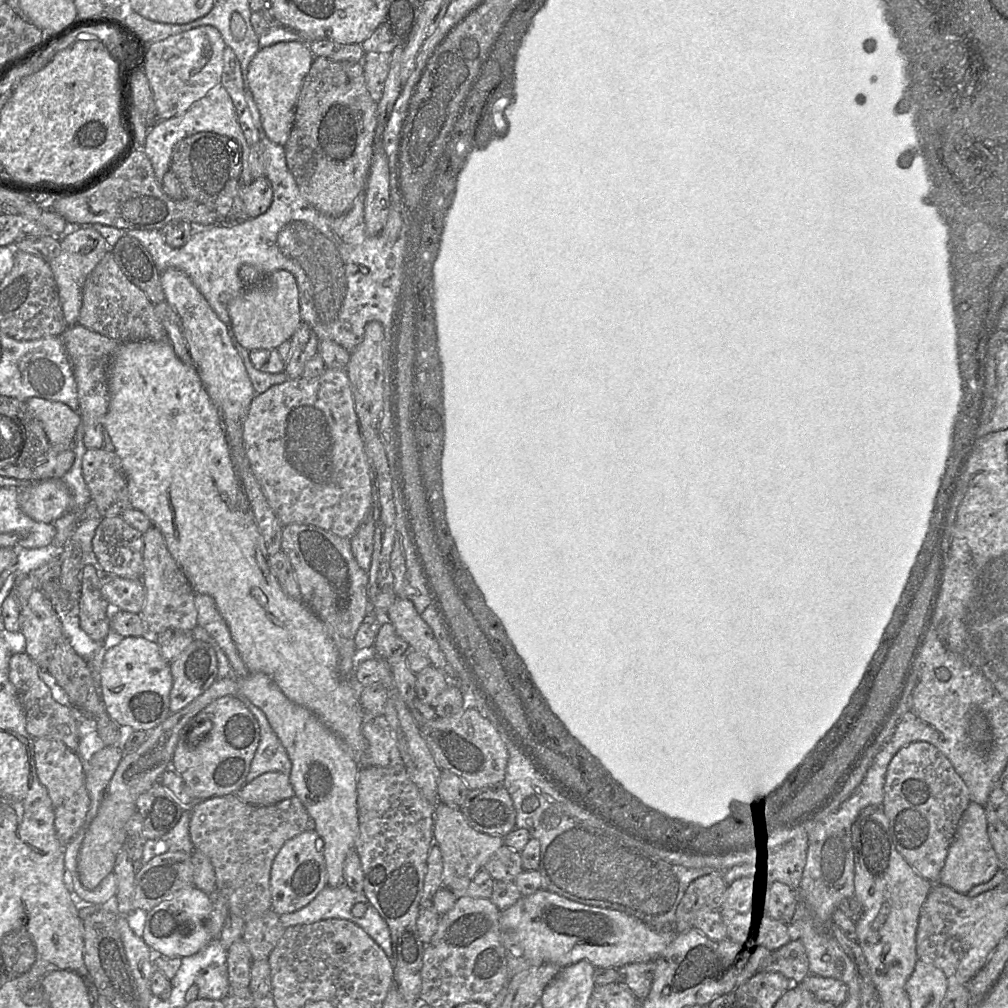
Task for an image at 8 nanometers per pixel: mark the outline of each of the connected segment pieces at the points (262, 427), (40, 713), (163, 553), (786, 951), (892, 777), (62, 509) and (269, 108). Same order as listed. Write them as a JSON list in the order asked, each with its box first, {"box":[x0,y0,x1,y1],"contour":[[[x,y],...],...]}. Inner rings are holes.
[{"box":[243,368,372,539],"contour":[[[325,368],[324,372],[316,378],[305,379],[299,377],[287,379],[281,384],[271,386],[265,392],[255,395],[244,420],[243,440],[253,474],[262,488],[268,505],[283,525],[290,523],[314,525],[339,537],[348,539],[356,533],[370,511],[372,484],[346,369]]]},{"box":[9,653,79,753],"contour":[[[26,653],[12,654],[9,660],[9,680],[13,684],[26,716],[26,731],[34,738],[48,738],[61,741],[77,753],[79,729],[69,707],[58,703],[52,697],[49,686],[41,679],[39,666]]]},{"box":[140,527,197,637],"contour":[[[155,527],[149,528],[143,533],[143,542],[142,582],[145,587],[145,603],[140,614],[146,625],[147,633],[156,637],[167,629],[193,630],[197,625],[195,592],[169,553],[161,531]]]},{"box":[763,940,809,984],"contour":[[[792,940],[777,951],[771,952],[763,962],[763,972],[776,972],[801,984],[809,975],[809,960],[801,940]]]},{"box":[883,742,970,883],"contour":[[[914,742],[902,748],[892,759],[886,773],[883,809],[899,854],[924,879],[938,883],[949,847],[960,818],[970,803],[969,791],[948,758],[933,745]]]},{"box":[18,478,73,523],"contour":[[[61,478],[37,481],[18,489],[20,509],[33,520],[54,523],[68,512],[73,497]]]},{"box":[248,40,313,145],"contour":[[[296,40],[260,48],[249,64],[248,88],[259,110],[263,131],[276,144],[285,145],[289,138],[299,93],[313,59],[307,43]]]}]

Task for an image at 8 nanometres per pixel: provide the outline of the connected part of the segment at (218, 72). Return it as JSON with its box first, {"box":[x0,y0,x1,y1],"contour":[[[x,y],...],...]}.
{"box":[143,25,225,122],"contour":[[[210,25],[199,26],[149,44],[143,71],[153,92],[157,122],[181,115],[221,83],[225,47],[219,31]]]}

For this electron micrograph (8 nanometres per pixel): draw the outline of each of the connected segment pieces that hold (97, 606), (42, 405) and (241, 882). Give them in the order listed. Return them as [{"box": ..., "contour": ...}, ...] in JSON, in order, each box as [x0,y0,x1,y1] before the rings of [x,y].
[{"box":[79,563,112,642],"contour":[[[85,563],[81,570],[79,624],[91,639],[103,642],[111,630],[112,605],[101,593],[101,570]]]},{"box":[26,397,81,445],"contour":[[[39,397],[26,401],[41,422],[49,442],[53,445],[71,445],[81,419],[79,413],[61,402]]]},{"box":[189,793,313,922],"contour":[[[236,793],[196,801],[191,805],[189,836],[193,851],[199,851],[208,857],[214,868],[216,888],[227,900],[228,913],[237,915],[244,922],[260,916],[271,908],[269,882],[273,859],[287,840],[309,829],[313,829],[313,823],[295,795],[267,806],[245,803]]]}]

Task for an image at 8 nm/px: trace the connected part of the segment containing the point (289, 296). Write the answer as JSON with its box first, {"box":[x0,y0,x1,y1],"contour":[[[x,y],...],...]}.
{"box":[228,270,301,351],"contour":[[[276,270],[254,286],[246,287],[228,304],[232,330],[238,343],[247,351],[277,349],[290,340],[301,323],[298,287],[287,270]]]}

